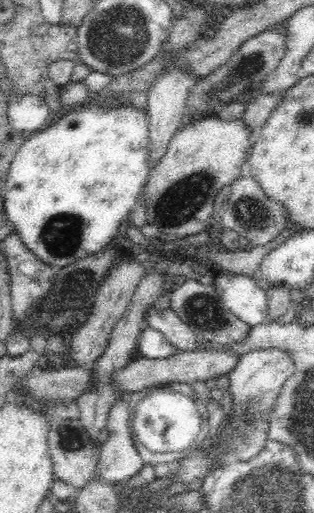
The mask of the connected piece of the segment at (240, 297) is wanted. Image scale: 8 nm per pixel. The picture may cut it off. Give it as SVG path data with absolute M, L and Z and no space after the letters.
M219 273L214 277L213 287L227 309L241 321L249 323L250 327L267 321L267 294L253 279L243 275Z

